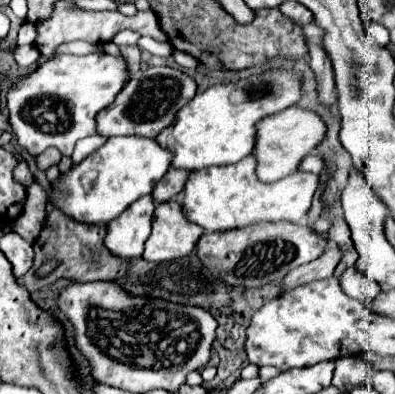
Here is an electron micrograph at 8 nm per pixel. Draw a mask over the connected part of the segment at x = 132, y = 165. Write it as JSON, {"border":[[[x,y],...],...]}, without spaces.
{"border":[[[115,136],[109,138],[99,150],[87,156],[79,166],[51,186],[53,204],[69,218],[87,224],[107,224],[119,216],[137,198],[151,194],[153,186],[165,176],[173,160],[173,152],[161,148],[157,140],[143,136]]]}

